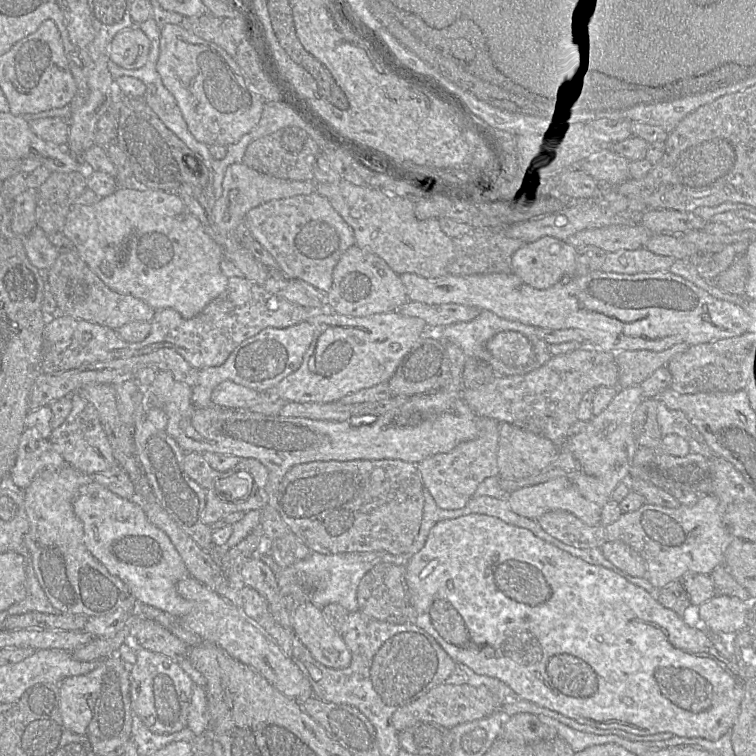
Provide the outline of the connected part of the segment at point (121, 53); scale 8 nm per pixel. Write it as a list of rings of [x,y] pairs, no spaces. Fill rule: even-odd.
[[[138,25],[120,30],[109,46],[109,58],[126,69],[145,65],[150,52],[150,41]]]

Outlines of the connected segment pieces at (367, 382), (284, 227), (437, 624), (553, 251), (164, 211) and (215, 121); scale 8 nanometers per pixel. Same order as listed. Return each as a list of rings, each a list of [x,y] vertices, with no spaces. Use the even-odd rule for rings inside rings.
[[[308,309],[311,317],[306,322],[314,329],[313,340],[305,352],[299,369],[284,378],[269,394],[282,402],[295,403],[334,403],[342,397],[359,390],[387,383],[394,375],[402,359],[413,345],[427,331],[424,320],[404,316],[397,311],[380,313],[367,317],[347,317],[336,314],[329,309]]]
[[[316,191],[309,195],[297,195],[264,203],[251,209],[244,221],[254,240],[273,256],[286,278],[304,281],[324,294],[331,290],[333,269],[341,256],[356,244],[352,228],[335,211],[330,202]]]
[[[469,514],[436,523],[422,549],[409,557],[405,569],[411,604],[416,611],[415,625],[431,635],[457,664],[468,666],[478,675],[502,681],[522,700],[556,711],[579,723],[622,729],[636,735],[670,732],[675,736],[715,741],[731,732],[744,696],[742,678],[732,671],[729,662],[720,655],[705,632],[688,626],[674,610],[660,604],[657,595],[655,598],[614,571],[576,558],[525,528],[483,514]]]
[[[554,237],[525,243],[512,256],[512,272],[533,288],[544,290],[576,275],[577,249]]]
[[[138,185],[119,186],[116,191],[91,205],[74,204],[62,229],[80,257],[113,291],[147,303],[155,311],[171,308],[184,319],[201,313],[228,286],[229,278],[220,268],[224,251],[204,230],[177,194]]]
[[[169,23],[161,29],[156,70],[163,85],[175,98],[190,133],[197,141],[207,146],[227,147],[238,142],[261,118],[265,101],[252,88],[247,76],[234,59],[220,46],[188,32],[181,25]]]

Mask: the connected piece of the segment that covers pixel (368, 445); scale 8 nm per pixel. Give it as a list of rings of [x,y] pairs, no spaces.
[[[454,343],[446,344],[445,349],[450,360],[450,379],[443,388],[434,393],[411,396],[399,408],[376,417],[374,422],[370,424],[360,426],[352,425],[349,420],[337,422],[282,415],[266,416],[250,412],[248,409],[220,406],[196,408],[192,403],[192,388],[175,380],[168,371],[158,371],[156,379],[144,388],[145,402],[146,407],[157,407],[166,413],[165,431],[176,441],[184,453],[214,452],[260,461],[269,472],[266,485],[269,497],[268,506],[276,509],[276,497],[280,483],[285,474],[295,465],[313,461],[382,459],[397,459],[418,464],[433,455],[447,453],[462,442],[475,439],[479,435],[477,427],[479,416],[470,409],[463,398],[463,371],[467,357],[461,348]]]

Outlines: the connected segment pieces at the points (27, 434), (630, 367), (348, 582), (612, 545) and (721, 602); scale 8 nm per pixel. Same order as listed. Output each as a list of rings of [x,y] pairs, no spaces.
[[[26,426],[9,479],[15,486],[25,489],[43,471],[56,471],[65,464],[49,439],[43,438],[37,428]]]
[[[678,343],[661,352],[649,350],[617,352],[615,360],[619,371],[618,388],[639,386],[658,368],[668,365],[676,354],[686,351],[688,347],[685,343]]]
[[[311,552],[308,557],[287,568],[278,566],[270,553],[262,554],[260,559],[276,575],[281,594],[290,595],[290,585],[295,585],[297,574],[317,575],[320,577],[320,587],[312,595],[311,602],[320,610],[330,603],[337,603],[348,613],[351,613],[359,609],[357,602],[358,585],[363,576],[373,567],[370,563],[361,560],[362,553],[364,552],[325,555]]]
[[[606,541],[601,546],[603,556],[620,570],[634,577],[645,577],[647,566],[641,556],[621,541]]]
[[[715,595],[699,606],[700,618],[718,635],[727,635],[746,628],[750,603],[734,596]]]

